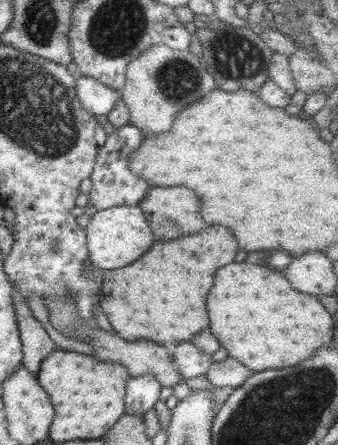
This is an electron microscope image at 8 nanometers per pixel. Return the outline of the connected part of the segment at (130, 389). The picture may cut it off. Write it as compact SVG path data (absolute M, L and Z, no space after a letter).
M152 374L131 377L127 379L125 388L125 413L143 415L159 398L159 381Z

